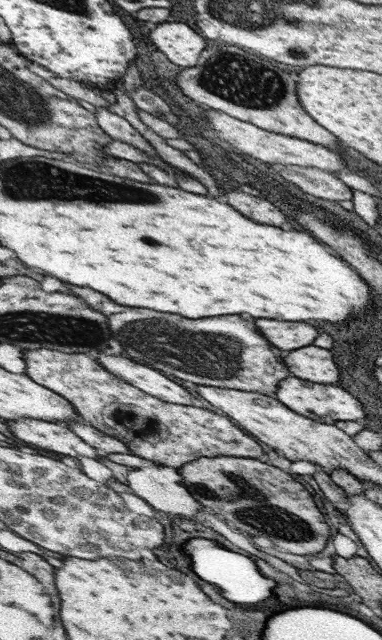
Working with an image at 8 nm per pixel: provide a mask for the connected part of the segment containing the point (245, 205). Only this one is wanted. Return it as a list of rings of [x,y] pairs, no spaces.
[[[228,190],[227,204],[231,204],[243,216],[247,216],[255,222],[263,222],[263,224],[271,224],[271,226],[279,226],[279,228],[283,228],[283,224],[287,222],[287,216],[279,208],[275,208],[271,202],[261,200],[259,197],[241,192],[241,190]]]

